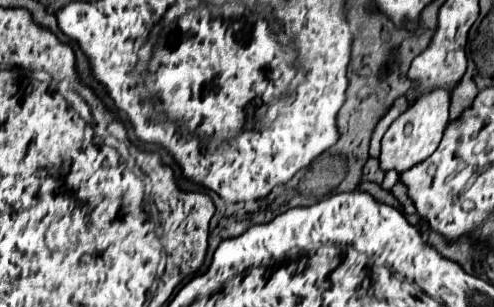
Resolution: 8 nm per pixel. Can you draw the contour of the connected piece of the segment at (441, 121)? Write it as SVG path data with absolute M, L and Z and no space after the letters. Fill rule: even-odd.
M433 91L423 95L413 107L409 107L399 119L391 123L387 129L383 141L381 141L381 157L379 157L379 167L387 173L395 169L399 175L419 161L425 161L431 157L431 153L437 149L443 131L449 121L449 93L447 91Z

